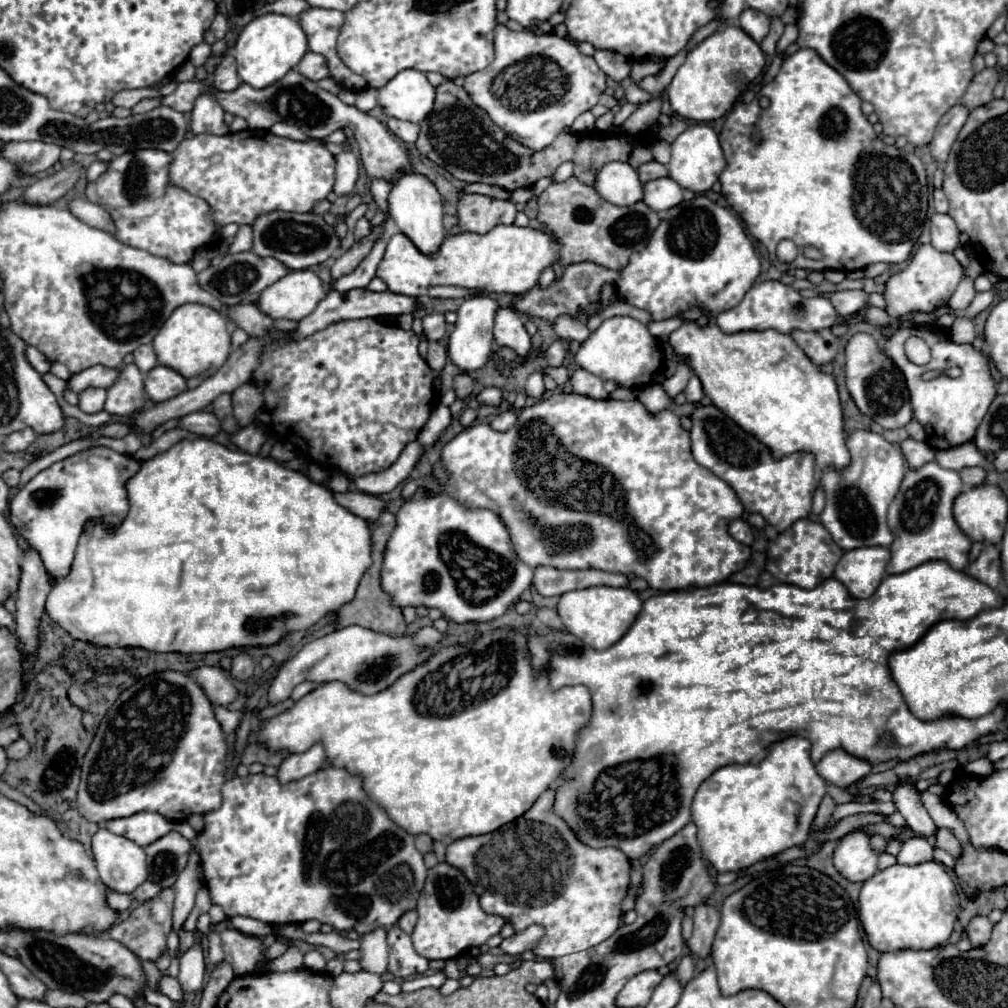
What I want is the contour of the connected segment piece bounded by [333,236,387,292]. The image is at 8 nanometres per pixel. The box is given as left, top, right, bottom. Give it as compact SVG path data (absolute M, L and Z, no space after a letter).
M379 236L375 240L371 252L363 258L363 262L351 274L347 274L345 278L333 280L333 288L341 290L341 292L347 292L351 288L365 288L375 278L375 272L377 272L377 266L385 254L385 248L387 248L387 240L383 236Z

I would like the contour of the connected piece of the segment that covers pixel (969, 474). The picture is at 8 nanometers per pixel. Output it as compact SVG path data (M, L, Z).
M975 466L975 468L963 468L959 474L961 474L961 480L969 488L977 488L977 486L985 484L985 476L987 476L987 472L983 468L979 468L979 466Z

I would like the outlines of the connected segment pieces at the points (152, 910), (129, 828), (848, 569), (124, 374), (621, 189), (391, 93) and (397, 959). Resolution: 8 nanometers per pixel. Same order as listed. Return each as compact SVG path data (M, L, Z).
M165 888L153 900L147 900L145 904L137 906L125 922L111 928L109 936L119 940L121 944L125 944L141 960L155 962L167 950L167 934L171 932L171 910L173 910L173 888Z
M141 812L141 814L133 814L129 818L117 818L117 820L109 822L107 828L113 834L125 836L139 846L149 846L151 842L155 842L157 838L165 836L171 830L177 830L179 834L183 834L189 840L193 840L198 834L187 822L171 822L165 816L153 814L153 812Z
M883 546L847 550L837 564L835 578L849 590L853 598L871 598L885 576L885 566L889 558L891 552Z
M125 364L119 368L117 382L107 388L105 410L113 416L131 416L139 412L145 404L143 374L135 364Z
M607 162L595 176L593 188L617 206L631 206L641 200L641 182L637 178L635 168L627 162Z
M401 70L377 92L377 104L389 118L421 122L431 110L435 88L419 70Z
M393 926L393 930L387 932L387 944L389 944L389 972L395 978L423 974L429 968L429 960L421 958L415 952L411 938L399 926Z

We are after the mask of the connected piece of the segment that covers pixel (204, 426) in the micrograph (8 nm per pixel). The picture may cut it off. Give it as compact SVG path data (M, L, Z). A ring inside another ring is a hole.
M193 412L179 418L179 428L197 436L215 436L219 432L219 420L211 412Z

